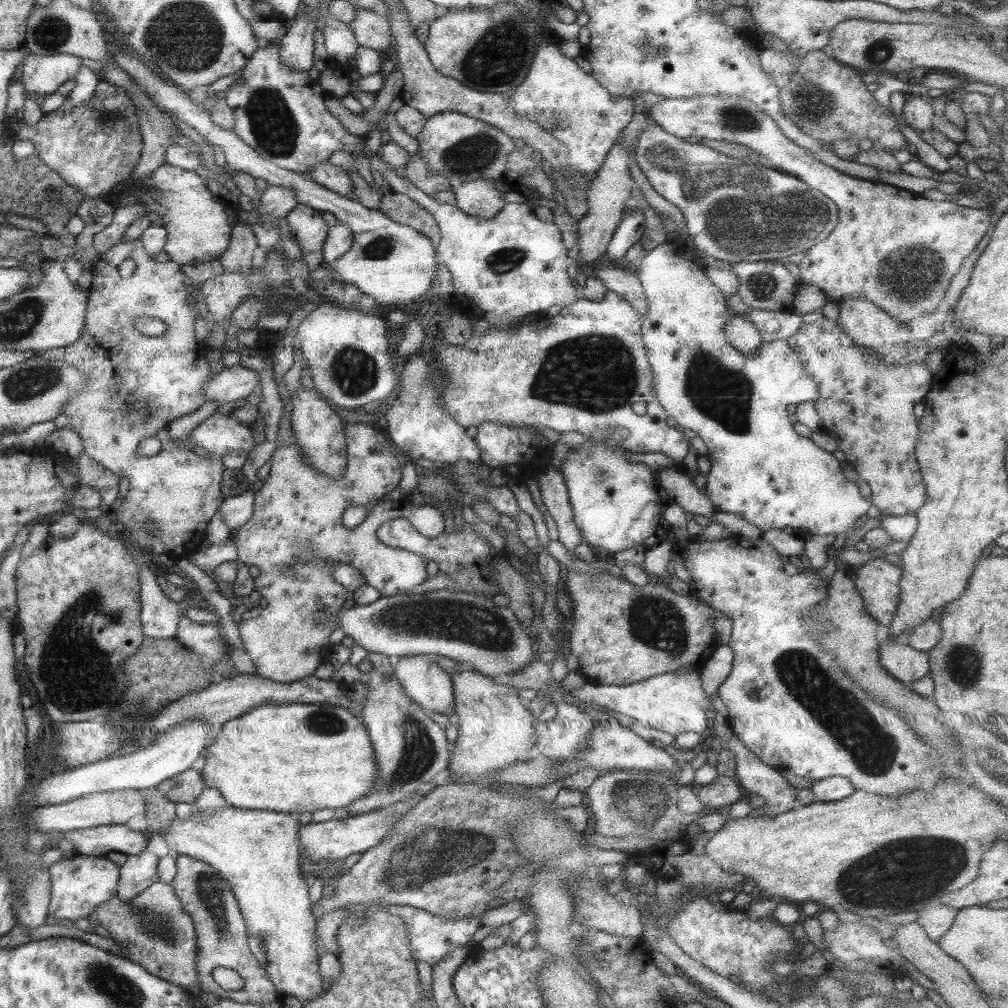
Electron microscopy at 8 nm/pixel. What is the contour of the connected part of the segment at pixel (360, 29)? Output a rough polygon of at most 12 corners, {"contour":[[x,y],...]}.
{"contour":[[359,8],[350,25],[358,46],[392,48],[390,20]]}

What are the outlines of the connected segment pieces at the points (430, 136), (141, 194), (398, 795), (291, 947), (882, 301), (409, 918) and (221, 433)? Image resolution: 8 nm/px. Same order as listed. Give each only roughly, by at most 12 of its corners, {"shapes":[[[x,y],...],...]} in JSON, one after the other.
{"shapes":[[[458,111],[427,119],[417,140],[451,183],[502,180],[506,133]],[[170,164],[128,184],[167,230],[182,266],[217,261],[229,206],[195,171]],[[380,676],[359,711],[376,784],[312,823],[409,800],[449,764],[444,729]],[[297,815],[174,817],[228,883],[280,996],[322,989]],[[738,96],[664,99],[671,136],[750,148],[839,221],[799,264],[827,300],[932,313],[991,225],[847,176]],[[389,906],[404,922],[415,960],[438,964],[471,943],[481,927],[470,915],[446,919]],[[215,413],[181,442],[220,459],[255,448],[251,426]]]}

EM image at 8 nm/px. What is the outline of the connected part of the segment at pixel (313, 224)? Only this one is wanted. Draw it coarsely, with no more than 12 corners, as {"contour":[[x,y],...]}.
{"contour":[[298,204],[285,218],[309,277],[323,263],[324,211]]}

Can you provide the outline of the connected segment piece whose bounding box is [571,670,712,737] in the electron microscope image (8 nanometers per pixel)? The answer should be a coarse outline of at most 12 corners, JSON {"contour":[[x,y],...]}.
{"contour":[[699,670],[571,694],[647,727],[705,734]]}

